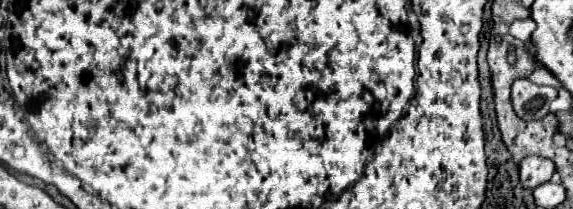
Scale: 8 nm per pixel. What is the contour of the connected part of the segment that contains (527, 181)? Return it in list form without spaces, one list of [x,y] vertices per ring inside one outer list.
[[[527,156],[519,164],[519,182],[523,188],[533,190],[539,184],[549,182],[553,172],[555,172],[555,166],[551,160],[541,156]]]

